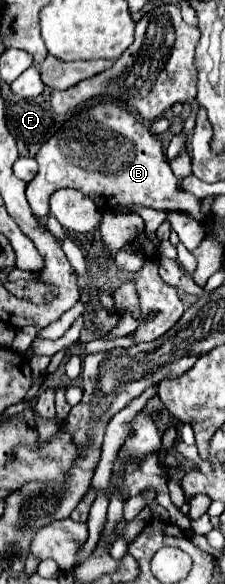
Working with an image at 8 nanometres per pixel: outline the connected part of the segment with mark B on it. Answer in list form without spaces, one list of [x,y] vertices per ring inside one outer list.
[[[99,102],[77,110],[57,134],[53,134],[37,152],[39,172],[27,184],[27,200],[37,218],[49,214],[49,196],[59,188],[75,188],[89,196],[101,212],[117,206],[139,204],[155,210],[179,210],[201,218],[199,200],[193,194],[177,190],[177,178],[163,156],[163,146],[145,124],[133,118],[127,108],[115,102]]]

